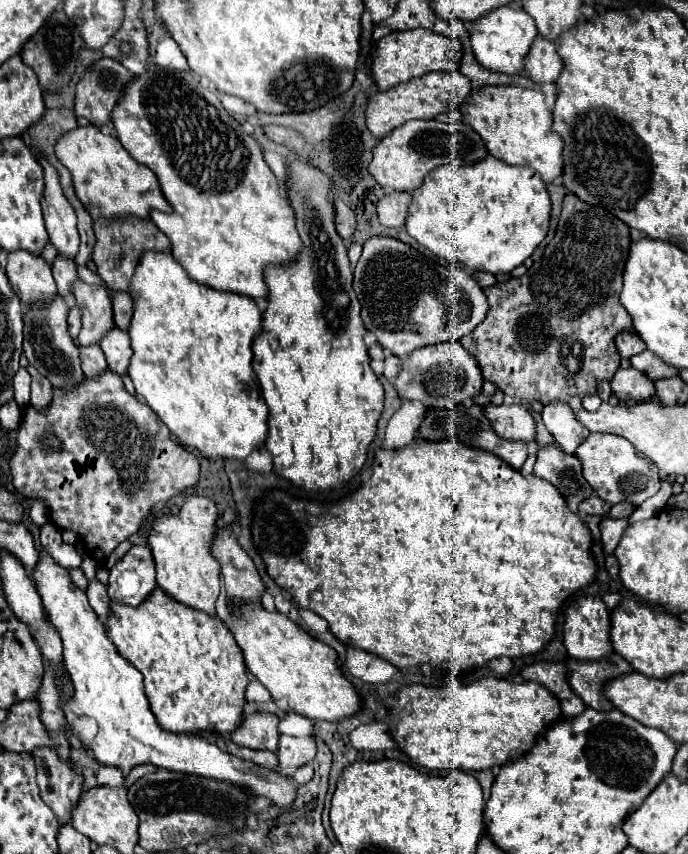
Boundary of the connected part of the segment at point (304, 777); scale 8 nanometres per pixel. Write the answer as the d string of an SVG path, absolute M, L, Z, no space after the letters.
M306 763L306 765L298 767L298 769L292 773L292 779L294 779L298 785L308 783L308 781L312 779L312 765L310 765L310 763Z

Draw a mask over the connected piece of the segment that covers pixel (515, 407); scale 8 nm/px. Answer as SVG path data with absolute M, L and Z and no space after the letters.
M526 403L486 405L484 407L494 431L508 441L522 441L532 445L536 441L536 421Z

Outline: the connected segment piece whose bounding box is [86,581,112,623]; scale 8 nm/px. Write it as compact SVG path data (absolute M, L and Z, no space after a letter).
M90 581L88 585L88 591L86 591L88 599L90 599L90 605L92 609L98 613L98 617L106 623L112 609L110 609L110 599L106 595L106 587L100 583L100 581Z

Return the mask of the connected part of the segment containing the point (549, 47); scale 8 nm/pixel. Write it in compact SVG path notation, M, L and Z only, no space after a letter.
M536 39L536 43L532 45L532 55L528 57L528 67L524 69L536 85L556 83L564 69L564 59L558 55L554 43Z

